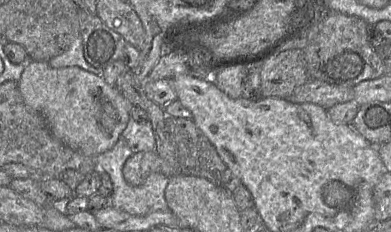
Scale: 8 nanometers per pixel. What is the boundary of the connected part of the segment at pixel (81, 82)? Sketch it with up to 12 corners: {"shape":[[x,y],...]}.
{"shape":[[29,60],[17,84],[51,134],[86,156],[134,106],[101,75]]}

